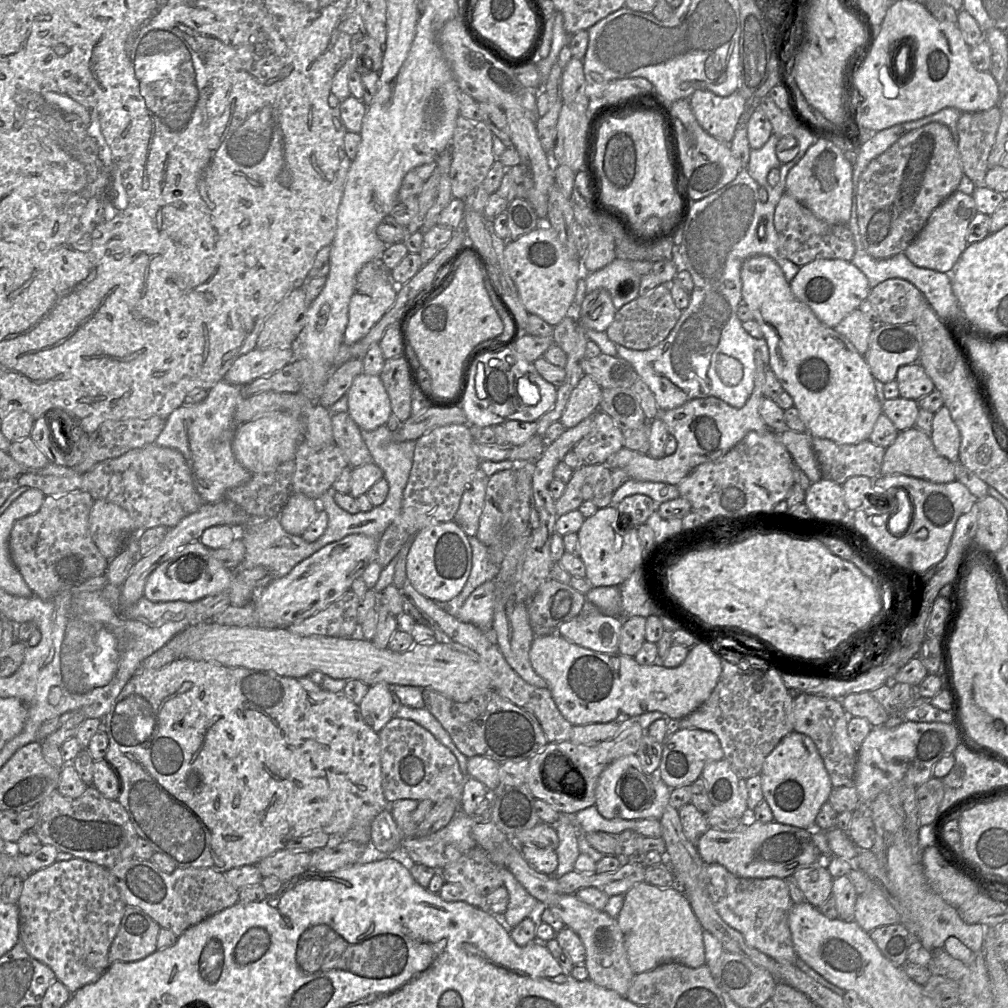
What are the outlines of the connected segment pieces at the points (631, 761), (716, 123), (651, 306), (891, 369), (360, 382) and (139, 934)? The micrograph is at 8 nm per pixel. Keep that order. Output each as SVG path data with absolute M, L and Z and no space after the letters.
M631 754L615 760L601 773L596 786L595 806L606 819L660 820L669 804L670 791L660 779L658 770L654 774L644 773L636 754Z
M696 90L689 105L699 125L723 143L733 139L746 100L738 93L722 97L708 90Z
M660 284L647 296L639 296L619 309L606 333L615 344L632 350L650 349L665 340L683 310L674 303L669 284Z
M883 323L871 332L863 357L873 378L886 384L896 380L901 366L917 362L919 351L919 331L914 323Z
M378 375L356 376L347 398L347 413L361 430L372 431L385 425L392 414L389 396Z
M126 905L108 953L109 963L133 962L154 953L160 926L146 912Z

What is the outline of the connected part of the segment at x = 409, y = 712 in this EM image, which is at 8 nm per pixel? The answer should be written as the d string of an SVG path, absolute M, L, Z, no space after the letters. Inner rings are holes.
M401 705L394 717L410 719L428 730L440 743L446 746L457 758L461 772L467 775L467 760L455 745L449 733L443 728L441 723L425 708L415 709Z

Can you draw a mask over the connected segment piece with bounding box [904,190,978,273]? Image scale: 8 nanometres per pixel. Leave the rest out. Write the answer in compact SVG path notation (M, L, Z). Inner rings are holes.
M956 190L932 211L923 229L904 251L905 255L918 267L950 273L968 245L968 225L977 212L973 196Z

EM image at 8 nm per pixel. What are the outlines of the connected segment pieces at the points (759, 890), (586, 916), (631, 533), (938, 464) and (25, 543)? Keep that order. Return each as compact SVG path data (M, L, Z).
M705 863L705 883L718 914L729 926L742 934L747 945L776 962L794 964L799 957L794 950L788 924L789 912L794 902L784 879L742 878L720 864Z
M575 894L559 895L550 903L541 903L557 915L566 927L572 929L581 939L586 950L584 965L588 979L598 986L613 990L626 996L634 973L629 965L623 933L617 920L603 910L597 910L578 899Z
M607 506L599 508L594 515L586 518L577 532L579 557L586 568L585 578L593 587L619 586L636 568L642 570L645 566L638 529L625 523L626 521L621 523L616 506Z
M916 427L899 432L895 441L885 449L880 475L906 475L932 483L949 483L956 480L955 464L941 456L930 436Z
M81 490L45 496L36 513L14 523L8 540L10 557L34 595L50 600L62 590L105 575L109 560L101 554L89 531L93 503L91 495Z

